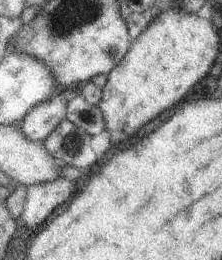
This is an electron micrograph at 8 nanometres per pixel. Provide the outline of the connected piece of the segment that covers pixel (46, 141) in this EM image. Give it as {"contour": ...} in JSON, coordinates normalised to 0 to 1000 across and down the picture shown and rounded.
{"contour":[[[288,458],[194,535],[194,562],[207,581],[252,615],[270,635],[333,635],[351,650],[405,642],[428,650],[437,615],[423,600],[423,581],[405,569],[405,523],[374,496],[342,488],[329,473]]]}

